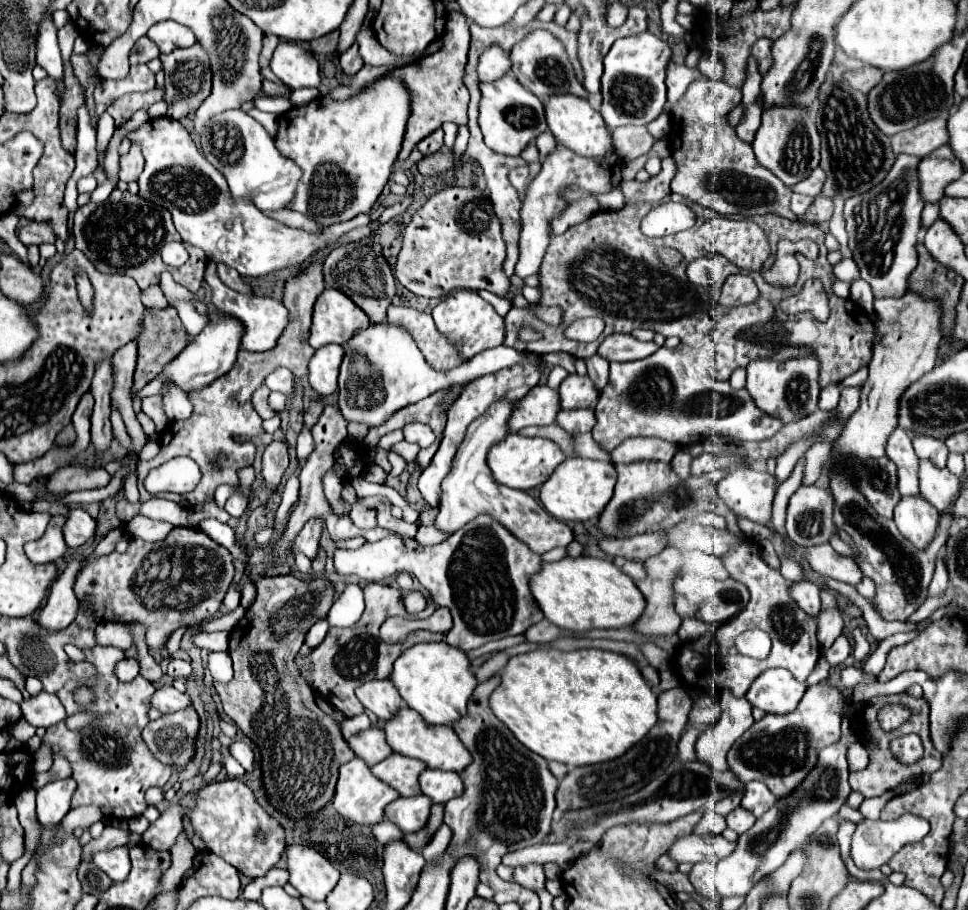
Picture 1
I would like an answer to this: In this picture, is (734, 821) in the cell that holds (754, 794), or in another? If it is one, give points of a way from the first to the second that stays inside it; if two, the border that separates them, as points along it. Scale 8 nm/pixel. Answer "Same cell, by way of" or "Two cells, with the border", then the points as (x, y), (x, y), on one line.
Two cells, with the border (740, 806), (743, 806), (745, 809), (747, 809), (747, 811), (750, 811), (751, 813), (753, 813), (753, 815), (756, 815), (758, 818)

